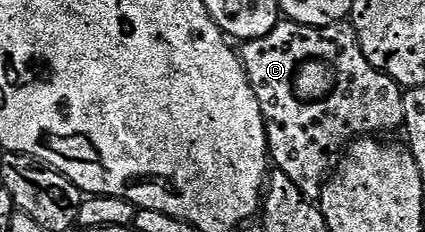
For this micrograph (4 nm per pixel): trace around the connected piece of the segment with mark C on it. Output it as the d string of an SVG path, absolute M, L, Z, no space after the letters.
M281 21L266 37L247 40L238 54L264 114L271 162L275 170L286 173L298 185L307 199L319 200L320 190L349 145L365 137L383 136L383 131L399 132L403 128L404 91L385 71L374 69L366 61L351 22L311 27Z

